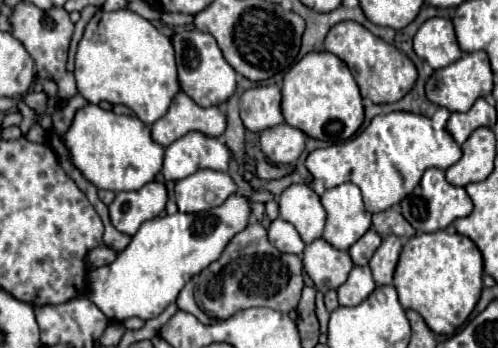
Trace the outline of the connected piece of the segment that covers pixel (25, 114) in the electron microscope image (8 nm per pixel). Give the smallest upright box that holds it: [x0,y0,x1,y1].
[17,99,36,136]

